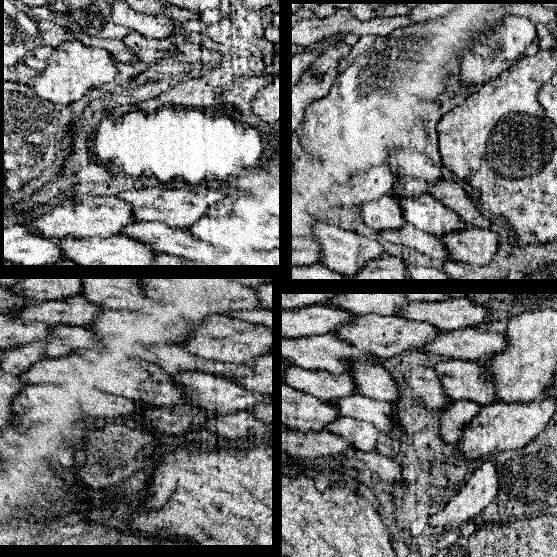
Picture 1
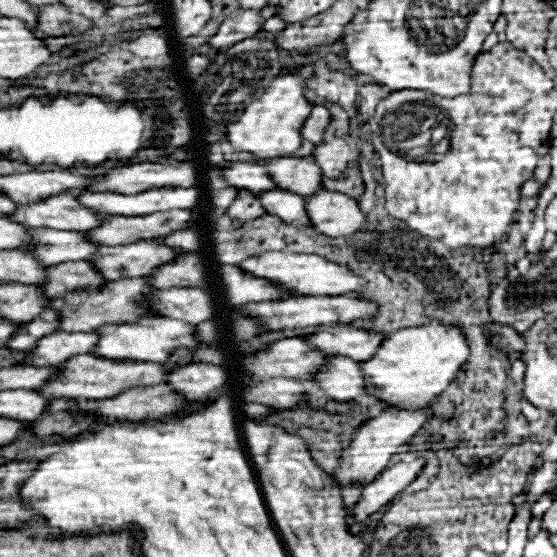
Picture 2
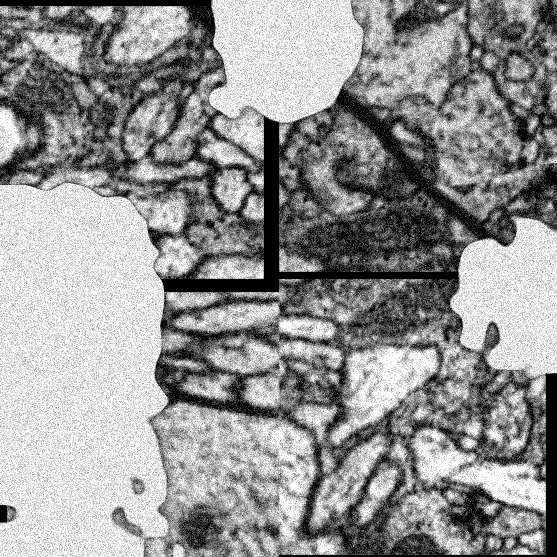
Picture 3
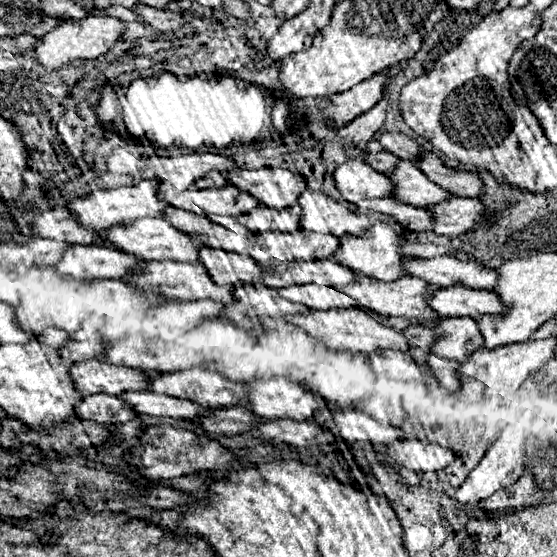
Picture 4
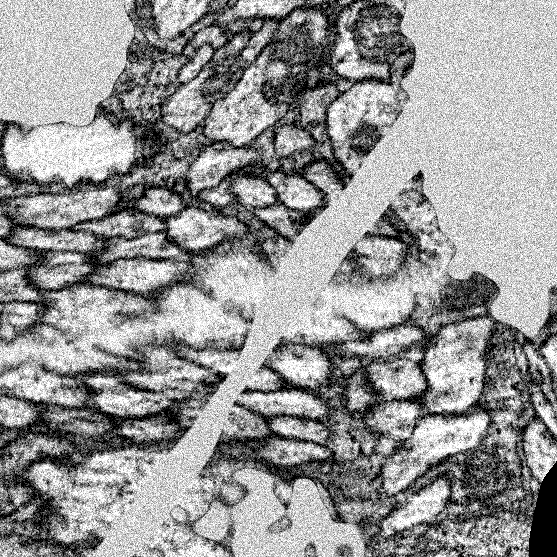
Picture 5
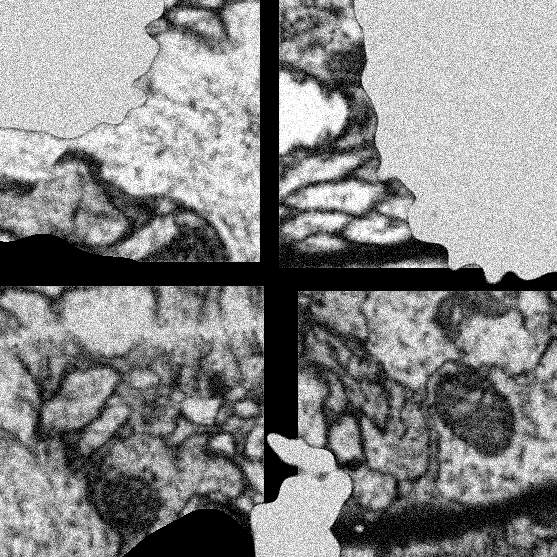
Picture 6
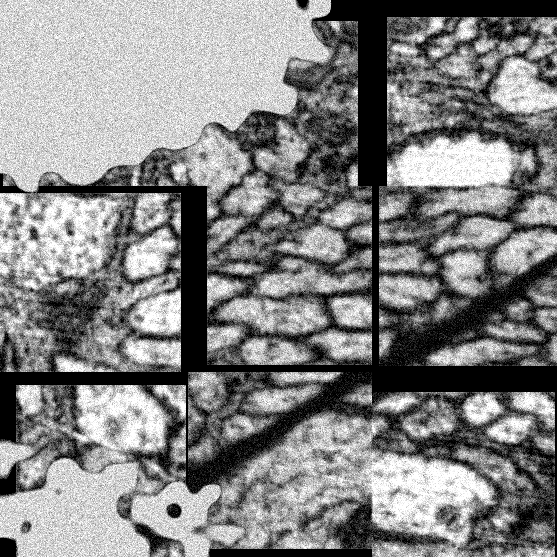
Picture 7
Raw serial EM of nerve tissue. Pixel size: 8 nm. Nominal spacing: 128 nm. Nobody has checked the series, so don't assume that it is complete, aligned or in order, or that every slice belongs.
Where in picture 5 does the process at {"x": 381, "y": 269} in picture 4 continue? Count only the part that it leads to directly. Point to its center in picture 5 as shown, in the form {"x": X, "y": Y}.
{"x": 242, "y": 268}

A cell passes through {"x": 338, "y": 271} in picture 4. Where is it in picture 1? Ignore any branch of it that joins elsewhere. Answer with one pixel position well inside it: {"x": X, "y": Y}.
{"x": 315, "y": 320}

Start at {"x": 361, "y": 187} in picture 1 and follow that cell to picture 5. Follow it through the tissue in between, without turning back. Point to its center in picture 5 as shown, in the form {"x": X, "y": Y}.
{"x": 218, "y": 197}

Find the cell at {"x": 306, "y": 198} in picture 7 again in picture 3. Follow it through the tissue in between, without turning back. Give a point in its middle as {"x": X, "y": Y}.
{"x": 229, "y": 193}

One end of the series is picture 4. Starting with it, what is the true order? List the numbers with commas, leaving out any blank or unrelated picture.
4, 1, 5, 7, 2, 6, 3

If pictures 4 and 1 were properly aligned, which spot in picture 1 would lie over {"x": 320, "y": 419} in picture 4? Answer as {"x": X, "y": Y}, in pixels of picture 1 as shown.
{"x": 310, "y": 444}

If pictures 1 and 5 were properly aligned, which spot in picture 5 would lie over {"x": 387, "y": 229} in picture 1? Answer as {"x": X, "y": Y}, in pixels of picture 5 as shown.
{"x": 281, "y": 214}

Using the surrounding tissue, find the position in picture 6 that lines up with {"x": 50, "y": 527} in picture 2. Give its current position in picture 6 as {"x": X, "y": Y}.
{"x": 8, "y": 184}

